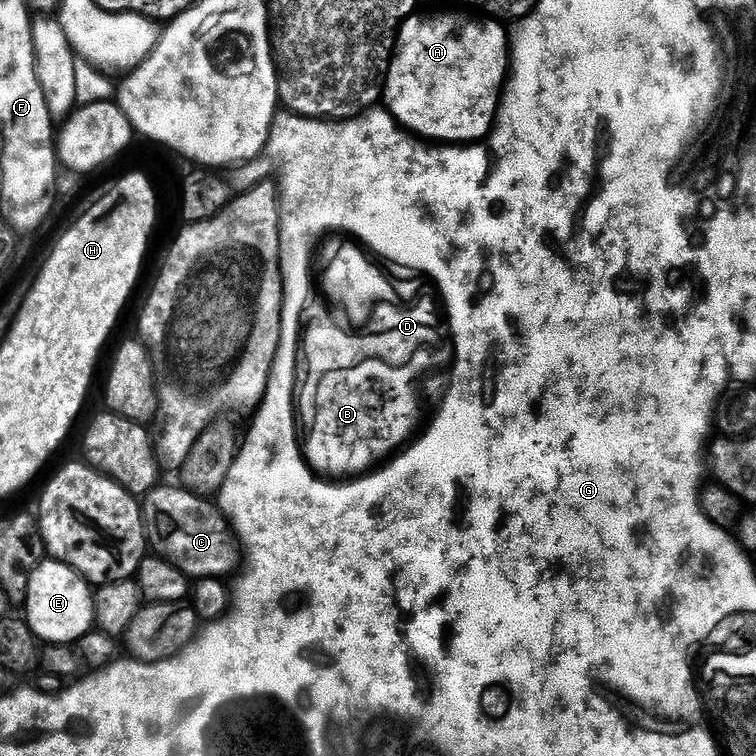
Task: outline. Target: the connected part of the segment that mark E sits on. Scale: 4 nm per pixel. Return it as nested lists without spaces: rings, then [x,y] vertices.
[[[45,558],[34,571],[28,583],[28,597],[22,605],[30,631],[44,644],[72,646],[88,634],[94,624],[92,614],[93,589],[70,566]]]

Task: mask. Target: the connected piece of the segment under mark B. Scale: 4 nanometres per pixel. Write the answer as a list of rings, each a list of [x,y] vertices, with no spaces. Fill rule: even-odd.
[[[322,355],[322,370],[302,370],[302,383],[298,388],[298,424],[302,429],[302,455],[309,468],[320,478],[356,478],[387,461],[397,450],[413,439],[412,431],[420,420],[420,388],[412,380],[404,380],[404,388],[392,388],[396,376],[382,364],[356,364],[342,368],[334,358]],[[392,392],[396,404],[404,412],[392,416]]]

